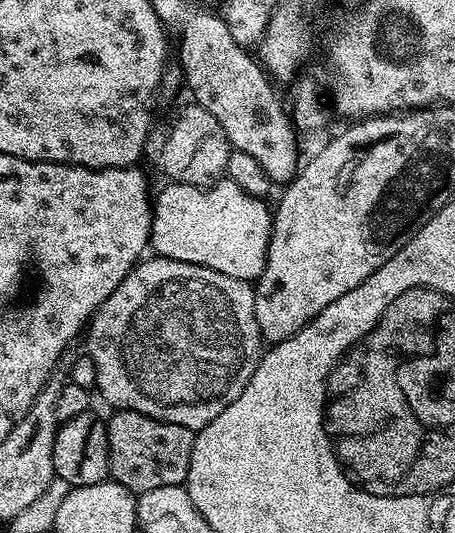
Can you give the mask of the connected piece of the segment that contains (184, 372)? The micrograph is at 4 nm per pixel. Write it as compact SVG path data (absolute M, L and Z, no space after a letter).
M153 255L152 260L148 259L141 259L140 263L126 274L124 281L117 286L110 298L106 298L106 302L100 304L87 325L88 348L86 348L86 354L94 362L94 370L96 371L95 391L100 392L101 398L106 403L113 404L111 406L113 409L125 408L131 412L146 414L155 420L199 430L210 422L214 422L214 418L218 418L218 414L222 414L222 410L226 410L226 406L230 406L230 402L234 402L234 398L238 398L238 394L242 394L242 390L246 390L246 382L250 382L250 374L254 374L254 370L260 361L262 337L258 318L254 314L254 288L249 281L230 278L230 274L218 274L218 270L210 270L206 266L198 266L190 262L178 262L157 255Z

